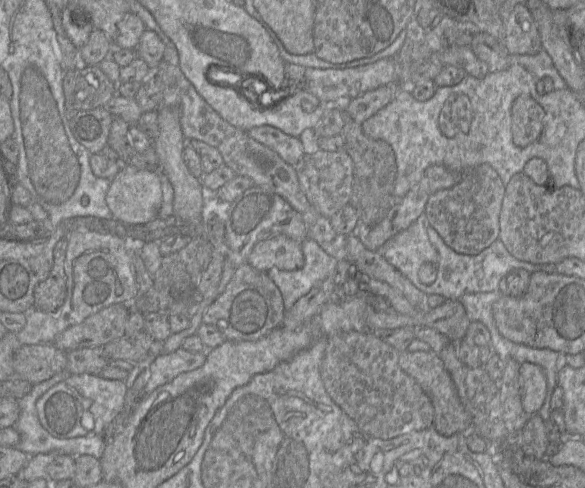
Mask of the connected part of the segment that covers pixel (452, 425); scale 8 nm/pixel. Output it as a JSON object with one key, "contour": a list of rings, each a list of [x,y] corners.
{"contour":[[[401,351],[398,353],[398,365],[401,370],[413,378],[430,398],[434,408],[433,427],[444,436],[449,437],[455,433],[471,432],[471,418],[463,406],[456,387],[446,370],[439,355],[433,351]]]}

